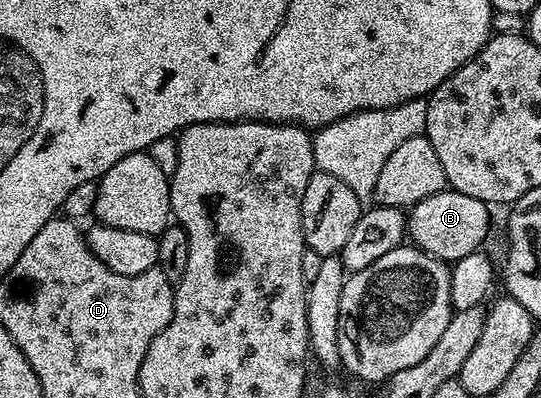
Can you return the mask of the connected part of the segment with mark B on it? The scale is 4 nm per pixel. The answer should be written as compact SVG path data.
M449 188L441 190L439 194L428 196L415 206L409 207L409 241L424 253L439 258L441 262L453 264L456 260L460 260L460 256L468 256L472 252L483 249L482 241L485 240L486 233L490 230L490 210L491 207L487 203L476 200L476 196L464 196L464 192L456 192Z

